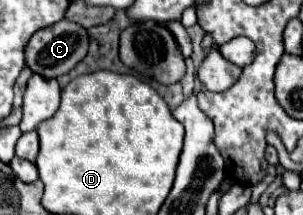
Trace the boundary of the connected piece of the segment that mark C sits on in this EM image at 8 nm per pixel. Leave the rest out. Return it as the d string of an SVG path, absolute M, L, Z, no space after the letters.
M61 19L59 23L45 27L43 31L35 33L27 47L25 47L25 65L33 71L39 73L43 77L59 77L63 73L69 73L85 55L89 49L89 37L87 31L83 27L79 27L77 23L71 23L67 19Z

